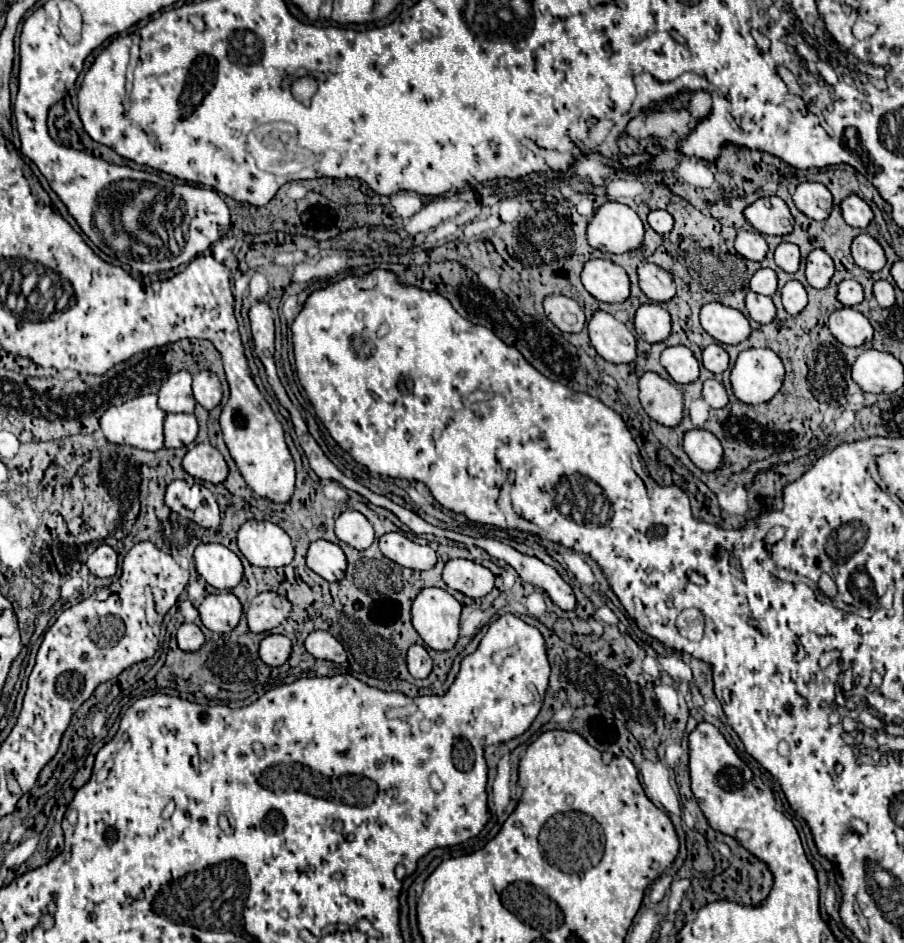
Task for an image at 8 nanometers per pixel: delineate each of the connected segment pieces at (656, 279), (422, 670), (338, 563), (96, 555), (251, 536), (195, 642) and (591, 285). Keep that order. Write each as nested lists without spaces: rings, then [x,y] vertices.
[[[642,264],[638,268],[638,280],[640,290],[652,300],[652,302],[668,302],[676,296],[676,284],[670,272],[662,270],[656,264]]]
[[[418,644],[410,646],[406,662],[408,662],[408,670],[414,678],[426,678],[432,672],[432,658],[428,656],[424,646],[418,646]]]
[[[316,540],[310,544],[306,564],[328,582],[342,580],[346,572],[346,556],[342,548],[328,540]]]
[[[100,544],[88,558],[88,568],[94,576],[100,578],[110,578],[116,574],[118,570],[118,554],[114,548],[110,548],[108,544]]]
[[[248,520],[238,530],[238,548],[250,564],[260,568],[286,566],[294,558],[290,536],[272,522]]]
[[[184,622],[180,628],[178,628],[178,646],[180,646],[180,650],[184,650],[184,652],[196,652],[196,650],[200,650],[202,648],[202,644],[204,644],[204,634],[202,634],[202,630],[196,626],[196,624],[192,624],[192,622]]]
[[[604,258],[586,262],[582,270],[582,284],[600,302],[620,304],[630,296],[630,280],[624,268]]]

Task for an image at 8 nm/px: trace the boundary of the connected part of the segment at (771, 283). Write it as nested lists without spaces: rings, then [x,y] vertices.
[[[760,268],[752,280],[750,280],[750,290],[756,294],[764,294],[764,296],[772,296],[778,290],[778,278],[776,272],[770,268]]]

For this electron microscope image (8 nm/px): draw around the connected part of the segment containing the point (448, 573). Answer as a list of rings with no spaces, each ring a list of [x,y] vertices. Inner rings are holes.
[[[462,558],[446,562],[442,580],[448,584],[448,588],[470,598],[482,598],[494,588],[494,574],[488,568]]]

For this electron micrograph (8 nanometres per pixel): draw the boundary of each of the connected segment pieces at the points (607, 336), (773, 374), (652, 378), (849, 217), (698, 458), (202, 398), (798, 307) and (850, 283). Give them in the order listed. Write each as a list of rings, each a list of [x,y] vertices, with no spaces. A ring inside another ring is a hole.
[[[594,312],[588,322],[590,342],[596,352],[612,364],[630,364],[636,360],[636,338],[634,334],[614,316],[606,312]]]
[[[750,348],[740,352],[732,368],[732,390],[744,404],[770,402],[782,388],[784,364],[770,348]]]
[[[646,372],[640,378],[640,402],[644,412],[662,426],[676,428],[684,418],[682,392],[654,372]]]
[[[848,196],[842,202],[842,216],[850,226],[856,226],[860,230],[868,228],[870,222],[874,220],[874,212],[872,208],[858,196]]]
[[[690,430],[684,436],[684,450],[690,460],[704,472],[718,472],[724,466],[724,448],[712,432]]]
[[[204,370],[194,374],[194,382],[192,382],[192,390],[194,390],[194,398],[198,404],[202,404],[206,410],[212,410],[220,404],[222,400],[222,386],[220,380],[214,372]]]
[[[796,280],[788,282],[782,288],[782,304],[784,304],[788,314],[792,314],[792,316],[800,314],[808,304],[808,294],[806,294],[804,286],[800,282],[796,282]]]
[[[844,280],[840,286],[838,286],[838,300],[844,304],[844,306],[856,306],[864,300],[864,288],[860,282],[856,280]]]

